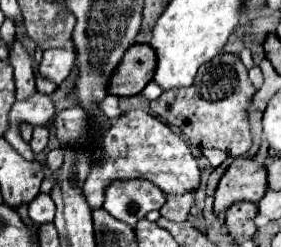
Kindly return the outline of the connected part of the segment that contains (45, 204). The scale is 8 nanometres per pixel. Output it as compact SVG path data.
M37 195L35 197L35 203L29 205L29 219L41 227L45 223L51 223L53 221L53 215L55 215L55 203L49 195Z

